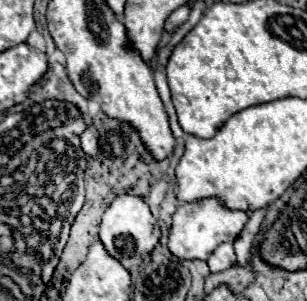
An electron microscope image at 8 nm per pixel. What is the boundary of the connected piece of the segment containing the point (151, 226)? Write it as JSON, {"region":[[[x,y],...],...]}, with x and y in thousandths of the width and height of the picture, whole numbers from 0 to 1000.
{"region":[[[391,648],[365,668],[365,681],[345,694],[326,748],[326,801],[358,854],[391,867],[410,894],[430,894],[469,867],[476,847],[495,841],[521,794],[521,754],[508,748],[508,728],[495,721],[482,681],[469,661],[436,648]]]}

